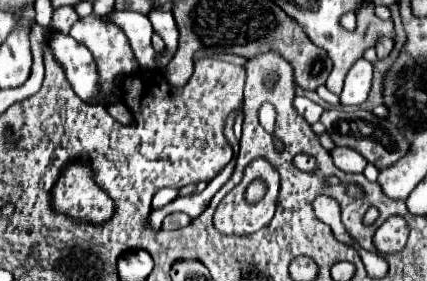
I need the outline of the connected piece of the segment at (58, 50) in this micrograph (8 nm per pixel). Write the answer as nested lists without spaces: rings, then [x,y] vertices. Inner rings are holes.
[[[51,34],[49,46],[51,46],[53,58],[63,68],[73,90],[83,100],[89,100],[91,96],[95,96],[97,72],[95,72],[95,62],[91,52],[79,42],[75,42],[71,36],[59,36],[59,34]]]

